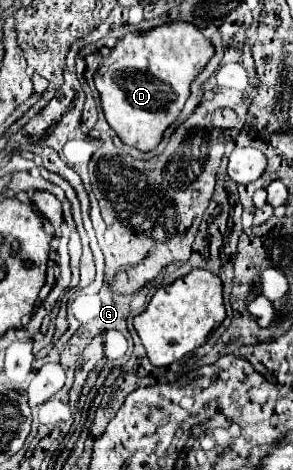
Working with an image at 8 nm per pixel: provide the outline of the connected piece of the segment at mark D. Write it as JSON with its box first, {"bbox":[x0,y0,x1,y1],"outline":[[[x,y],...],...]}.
{"bbox":[94,21,212,151],"outline":[[[186,21],[166,23],[144,33],[128,33],[118,39],[94,73],[94,85],[100,93],[104,117],[122,143],[152,151],[162,141],[166,127],[180,115],[190,95],[190,83],[212,55],[210,39]]]}

